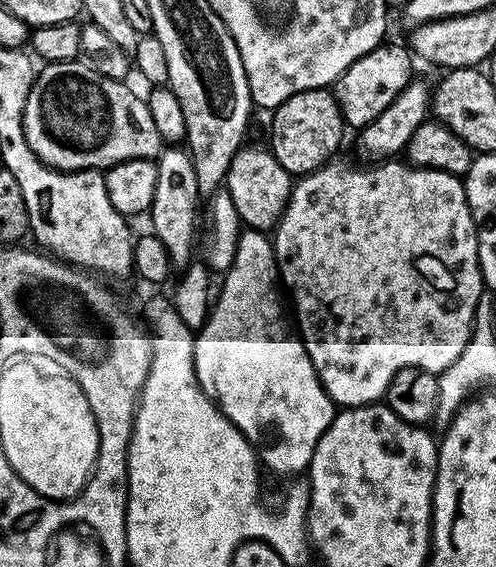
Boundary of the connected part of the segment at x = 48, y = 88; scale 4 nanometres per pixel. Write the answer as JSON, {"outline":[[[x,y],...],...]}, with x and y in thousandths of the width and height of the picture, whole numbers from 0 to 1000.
{"outline":[[[173,108],[93,113],[73,131],[46,194],[46,233],[58,263],[113,302],[208,302],[252,284],[313,280],[331,257],[329,245],[317,235],[317,220],[308,220],[294,173],[262,160],[256,150],[196,129]]]}

